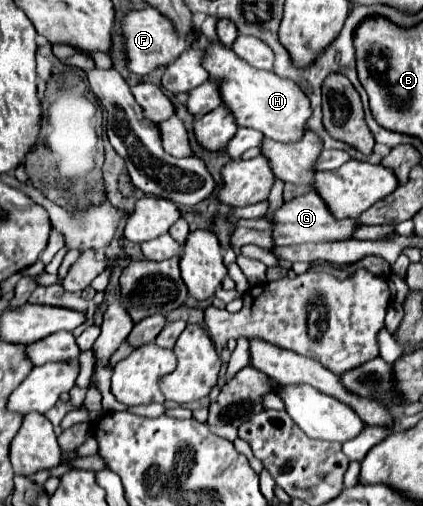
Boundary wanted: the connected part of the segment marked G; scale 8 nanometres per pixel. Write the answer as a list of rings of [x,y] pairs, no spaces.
[[[313,191],[305,193],[305,195],[297,195],[289,201],[285,201],[281,205],[281,209],[277,209],[273,215],[265,213],[265,219],[271,219],[273,223],[273,245],[299,245],[299,243],[327,243],[327,241],[341,241],[341,239],[349,239],[353,229],[355,229],[355,219],[335,219],[331,217],[331,211],[327,209],[327,205],[323,205],[321,197]]]

